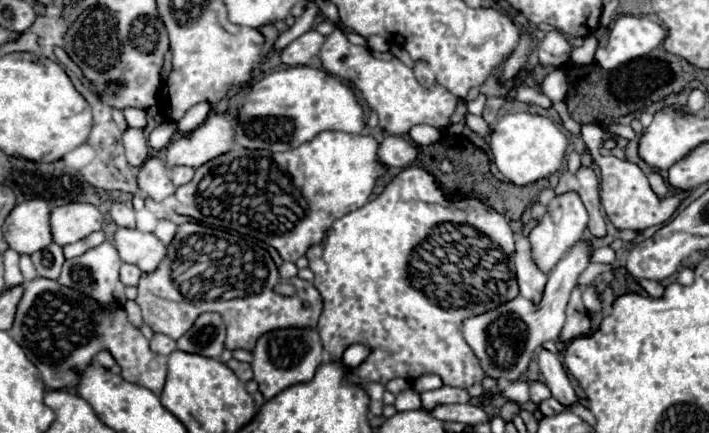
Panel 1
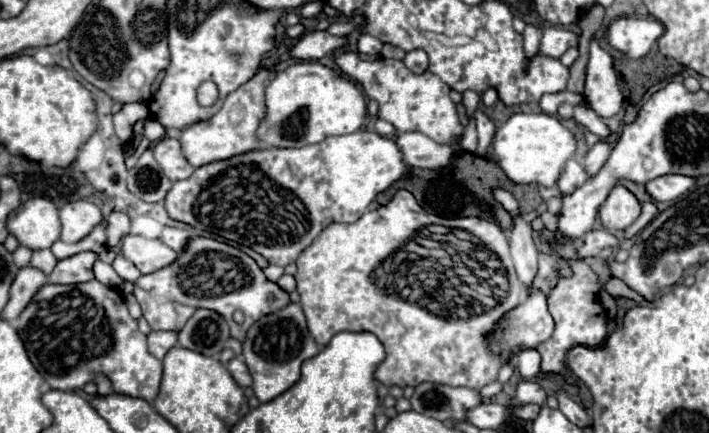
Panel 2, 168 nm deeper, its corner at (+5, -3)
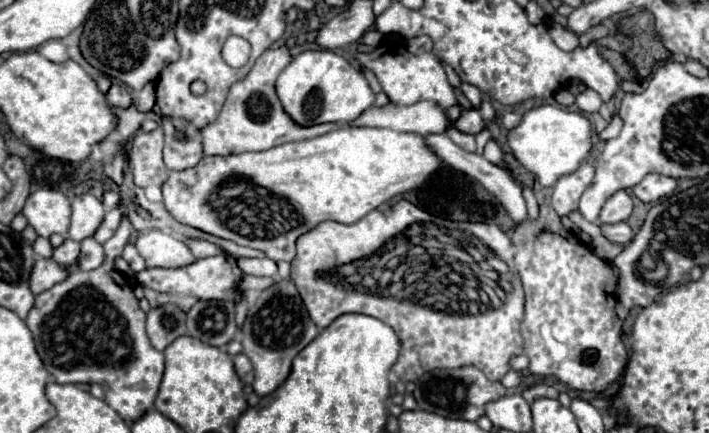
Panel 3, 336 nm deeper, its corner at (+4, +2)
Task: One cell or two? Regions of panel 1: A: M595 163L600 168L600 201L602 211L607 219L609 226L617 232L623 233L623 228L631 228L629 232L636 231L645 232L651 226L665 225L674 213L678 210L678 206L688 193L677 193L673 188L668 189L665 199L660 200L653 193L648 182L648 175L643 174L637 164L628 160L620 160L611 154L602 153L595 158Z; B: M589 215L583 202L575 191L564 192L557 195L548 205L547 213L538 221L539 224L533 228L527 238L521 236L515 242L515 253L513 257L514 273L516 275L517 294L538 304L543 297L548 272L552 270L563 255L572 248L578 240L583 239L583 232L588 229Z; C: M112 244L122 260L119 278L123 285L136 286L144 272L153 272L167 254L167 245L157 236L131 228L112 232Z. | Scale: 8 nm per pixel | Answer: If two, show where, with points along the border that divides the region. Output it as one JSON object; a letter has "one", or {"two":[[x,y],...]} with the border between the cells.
{"A":"one","B":{"two":[[528,239],[531,246],[531,259],[542,271],[547,273]]},"C":{"two":[[122,263],[133,263],[143,273]]}}

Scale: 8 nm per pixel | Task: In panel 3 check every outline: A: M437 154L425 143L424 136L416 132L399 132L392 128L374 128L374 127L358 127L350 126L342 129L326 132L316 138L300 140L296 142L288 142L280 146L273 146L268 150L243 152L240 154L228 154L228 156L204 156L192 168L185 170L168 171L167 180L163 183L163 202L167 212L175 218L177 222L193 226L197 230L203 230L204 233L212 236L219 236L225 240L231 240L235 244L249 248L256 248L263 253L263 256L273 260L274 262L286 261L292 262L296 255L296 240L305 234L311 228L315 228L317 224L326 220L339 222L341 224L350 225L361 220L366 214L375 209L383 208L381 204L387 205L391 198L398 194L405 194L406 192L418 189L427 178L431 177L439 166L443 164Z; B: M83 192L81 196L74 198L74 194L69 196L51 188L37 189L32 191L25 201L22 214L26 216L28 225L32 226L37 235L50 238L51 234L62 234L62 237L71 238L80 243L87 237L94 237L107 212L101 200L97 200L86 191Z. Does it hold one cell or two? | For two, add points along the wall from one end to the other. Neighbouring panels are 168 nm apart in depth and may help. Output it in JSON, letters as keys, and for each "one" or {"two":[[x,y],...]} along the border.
{"A":"one","B":{"two":[[71,196],[71,214],[66,236]]}}

